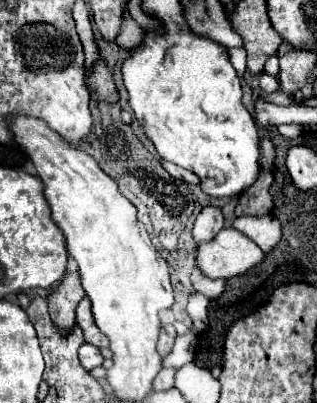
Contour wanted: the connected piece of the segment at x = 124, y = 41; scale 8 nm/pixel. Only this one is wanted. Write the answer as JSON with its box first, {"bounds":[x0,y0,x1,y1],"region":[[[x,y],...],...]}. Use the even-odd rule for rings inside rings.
{"bounds":[116,16,142,50],"region":[[[124,16],[124,22],[120,26],[120,32],[118,32],[118,38],[116,38],[116,44],[124,50],[130,50],[130,46],[138,46],[138,42],[142,40],[142,30],[138,26],[136,20],[132,20],[130,16]]]}

